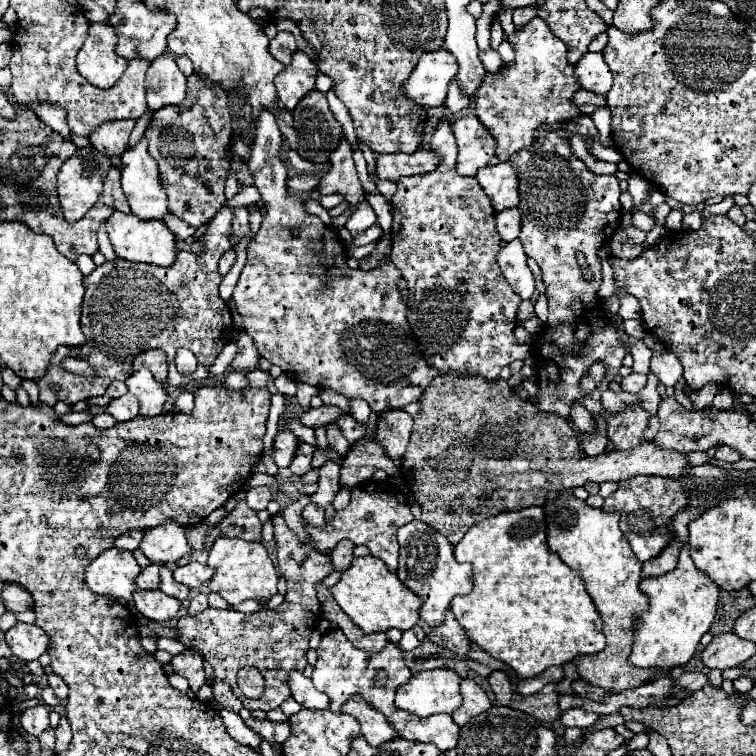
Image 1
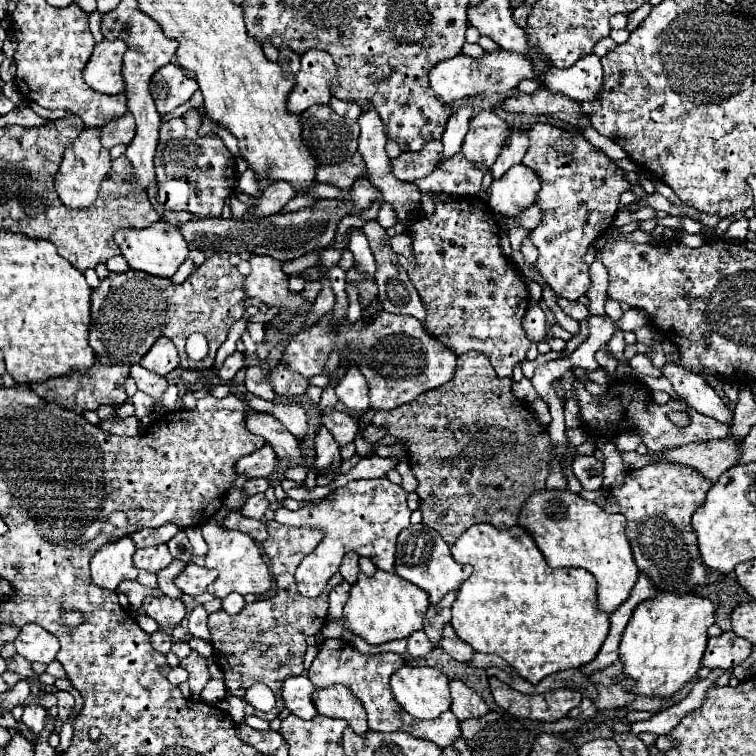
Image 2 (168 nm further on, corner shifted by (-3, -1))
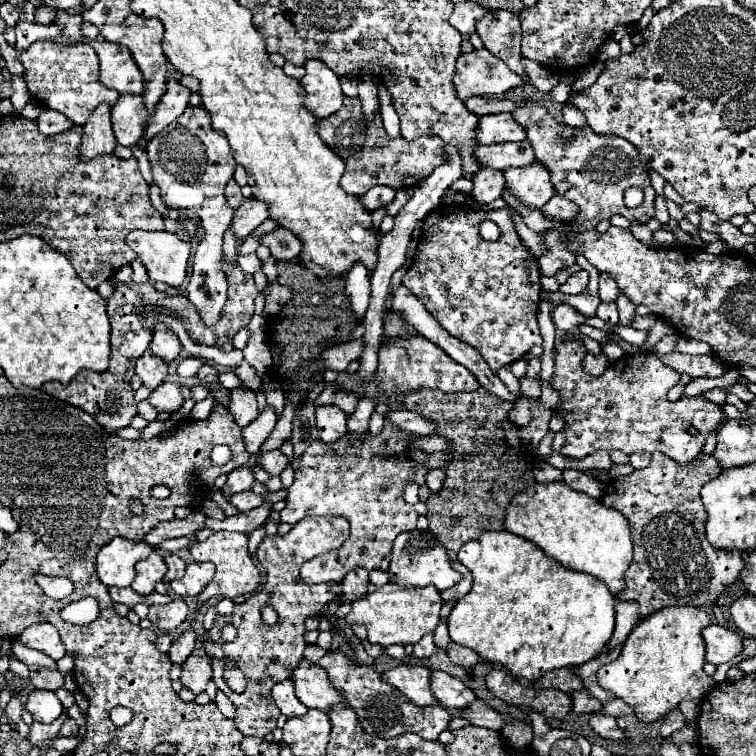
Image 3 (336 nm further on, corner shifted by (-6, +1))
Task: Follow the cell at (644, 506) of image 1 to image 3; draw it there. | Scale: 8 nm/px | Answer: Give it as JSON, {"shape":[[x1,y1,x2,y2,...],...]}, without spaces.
{"shape":[[652,453,652,461,646,469,632,471,626,477,610,479,606,483,602,503,610,509,620,511,628,519,630,537,634,545,634,561,630,563,624,575,626,589,620,591,616,599,636,601,640,605,638,621,670,605,694,605,694,607,712,605,726,591,726,587,730,587,740,577,744,565,740,551,722,551,718,547,710,547,706,539,706,509,702,507,700,489,706,481,714,479,720,473,722,467,718,467,714,455,698,455,694,461,678,465,662,453]]}

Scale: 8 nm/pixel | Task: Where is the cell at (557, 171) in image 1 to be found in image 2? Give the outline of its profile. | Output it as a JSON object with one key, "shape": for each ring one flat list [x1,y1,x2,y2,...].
{"shape":[[549,123,525,127,529,135,529,151,523,165,533,169,541,179,537,205,543,209,543,221,529,231,529,241,537,247,537,267,553,291,569,301,583,297,589,287,589,265,583,261,589,245,607,233,619,209,619,195,631,189,621,169,605,153,591,147,579,131,565,131]]}

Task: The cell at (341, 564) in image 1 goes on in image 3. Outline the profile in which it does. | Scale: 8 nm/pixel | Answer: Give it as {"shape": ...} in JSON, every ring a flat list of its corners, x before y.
{"shape":[[362,567,352,569,342,581,342,597,344,597,344,601,352,603,354,599,362,599,362,595,366,595,368,583,370,583,370,577,368,577,366,569,362,569]]}

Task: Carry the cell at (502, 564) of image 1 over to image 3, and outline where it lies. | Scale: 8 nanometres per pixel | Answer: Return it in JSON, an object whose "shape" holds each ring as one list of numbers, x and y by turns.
{"shape":[[486,531,486,535,466,543,466,547,458,551,458,561,472,571,474,587,454,605,448,617,450,639,472,649,488,663,500,663,514,677,538,681,550,669,582,665,598,655,610,641,614,631,614,595,608,587,588,573,572,571,552,557,546,557,532,541,508,531]]}

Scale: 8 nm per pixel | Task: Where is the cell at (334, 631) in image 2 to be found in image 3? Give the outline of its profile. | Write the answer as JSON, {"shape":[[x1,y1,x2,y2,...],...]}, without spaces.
{"shape":[[386,583,382,587,368,585,368,595,352,603,352,611,346,617,348,623,364,623,368,629,368,641,388,647,392,643,408,645,418,643,418,639,426,633,432,633,440,621,442,597,436,587,418,587,418,589,402,589,396,583]]}

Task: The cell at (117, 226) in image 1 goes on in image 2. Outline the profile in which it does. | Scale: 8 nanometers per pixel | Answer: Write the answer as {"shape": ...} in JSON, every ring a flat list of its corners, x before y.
{"shape":[[163,219,147,229,115,229,115,243,119,245,121,255,127,259,131,269,139,269,157,277,173,277,189,253,187,241,179,229]]}

